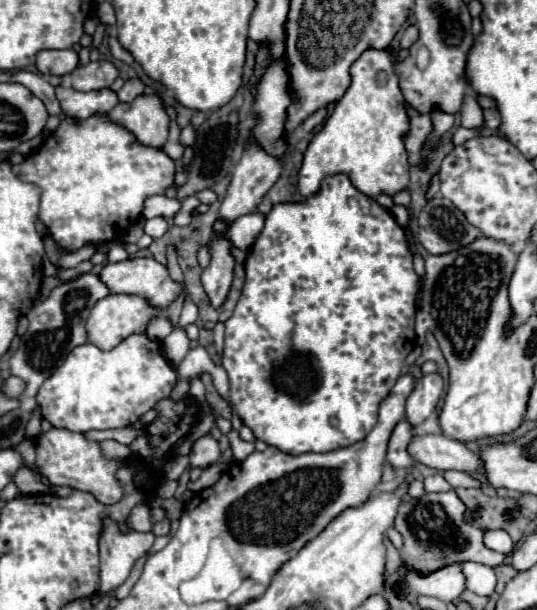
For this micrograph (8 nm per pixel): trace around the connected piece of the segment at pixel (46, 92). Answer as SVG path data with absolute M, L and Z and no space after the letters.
M29 72L29 90L47 106L49 114L59 114L59 116L63 116L63 112L61 112L61 108L59 108L59 102L57 102L57 98L55 98L53 86L51 86L41 74Z

